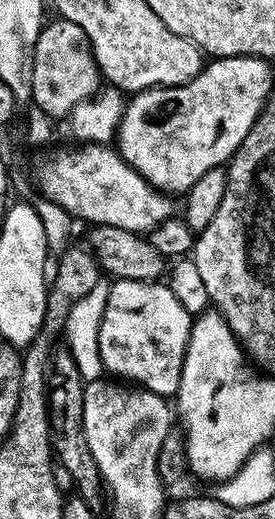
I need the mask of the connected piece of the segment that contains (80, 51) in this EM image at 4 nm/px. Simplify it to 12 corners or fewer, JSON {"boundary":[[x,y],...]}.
{"boundary":[[53,18],[35,43],[32,103],[68,117],[103,84],[89,39]]}

